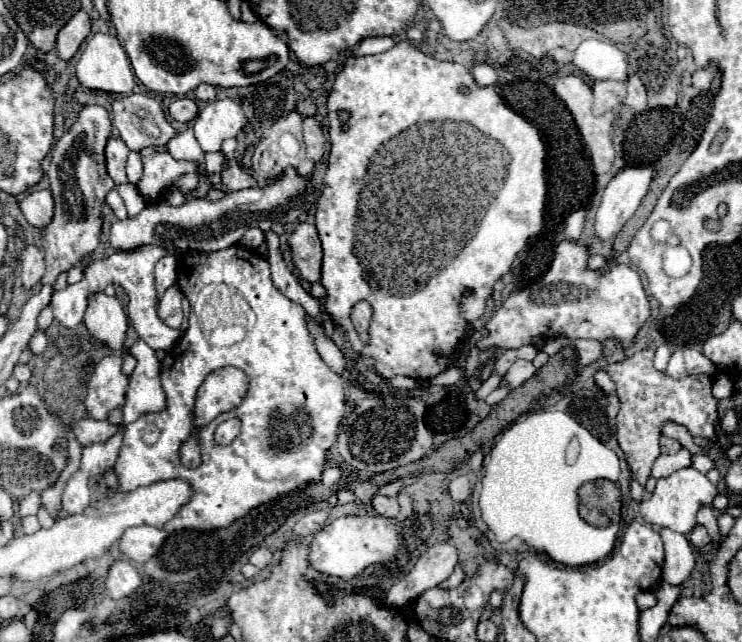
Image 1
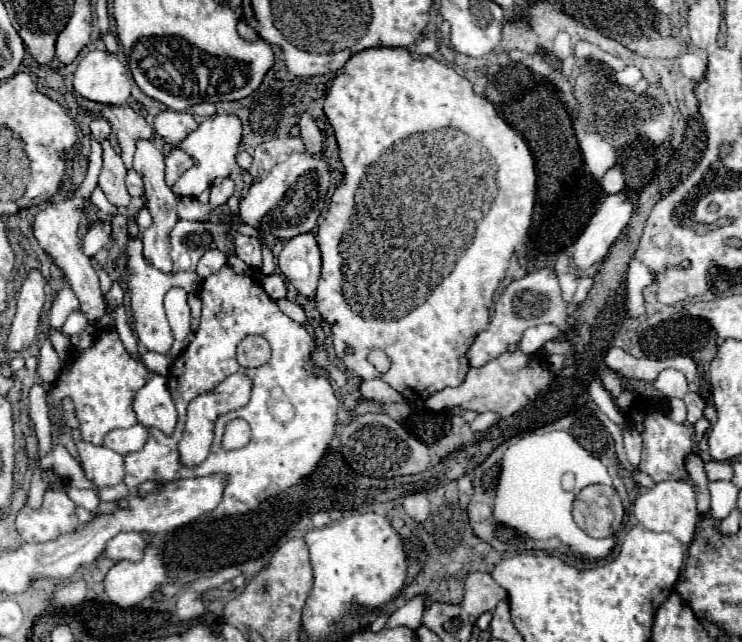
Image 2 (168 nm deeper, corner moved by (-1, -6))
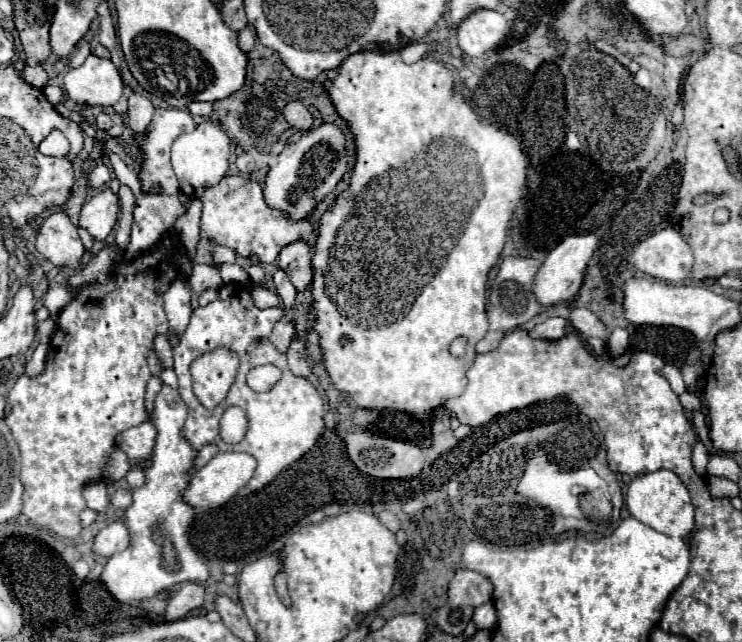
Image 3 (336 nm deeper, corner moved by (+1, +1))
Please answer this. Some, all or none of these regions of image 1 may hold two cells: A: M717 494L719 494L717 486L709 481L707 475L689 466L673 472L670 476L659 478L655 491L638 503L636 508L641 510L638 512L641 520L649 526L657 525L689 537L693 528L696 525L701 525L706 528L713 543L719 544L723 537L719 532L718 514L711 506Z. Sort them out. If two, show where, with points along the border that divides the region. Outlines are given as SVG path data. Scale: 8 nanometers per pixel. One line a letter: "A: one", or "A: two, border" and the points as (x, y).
A: two, border (710, 505), (703, 505), (696, 512), (695, 521), (698, 524)

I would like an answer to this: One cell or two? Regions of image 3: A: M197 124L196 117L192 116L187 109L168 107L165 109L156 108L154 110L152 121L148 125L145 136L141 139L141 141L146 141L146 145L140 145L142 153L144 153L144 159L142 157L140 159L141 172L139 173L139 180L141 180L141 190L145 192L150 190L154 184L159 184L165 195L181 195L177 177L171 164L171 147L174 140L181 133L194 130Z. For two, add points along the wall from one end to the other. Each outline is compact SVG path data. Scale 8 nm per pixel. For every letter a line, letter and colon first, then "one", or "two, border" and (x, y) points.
A: one

